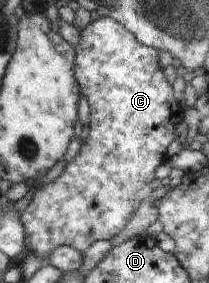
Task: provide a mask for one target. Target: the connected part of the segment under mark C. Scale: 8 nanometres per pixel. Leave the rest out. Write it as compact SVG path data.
M101 17L98 20L91 21L79 32L81 38L76 51L76 77L77 82L81 85L81 94L87 98L91 110L91 123L89 125L90 135L87 138L87 143L82 146L75 160L66 164L66 168L63 170L61 176L52 184L45 186L45 188L39 186L39 188L35 190L35 196L20 215L20 221L24 226L26 234L26 250L28 253L35 253L45 261L51 256L53 250L56 250L61 245L70 246L80 253L84 253L89 246L97 242L97 240L111 239L121 232L121 228L123 228L123 226L129 222L129 218L133 216L135 208L138 208L137 204L135 204L135 194L137 194L149 180L154 179L153 172L155 172L155 168L157 168L159 164L163 163L165 152L167 152L167 146L169 146L169 142L173 142L173 138L175 138L175 126L177 126L177 123L183 121L183 113L185 111L183 108L184 106L173 96L173 88L169 86L167 78L163 78L163 70L161 70L159 60L157 60L159 54L157 54L155 48L142 43L132 31L128 31L120 22L117 22L116 19L110 19L109 17Z

